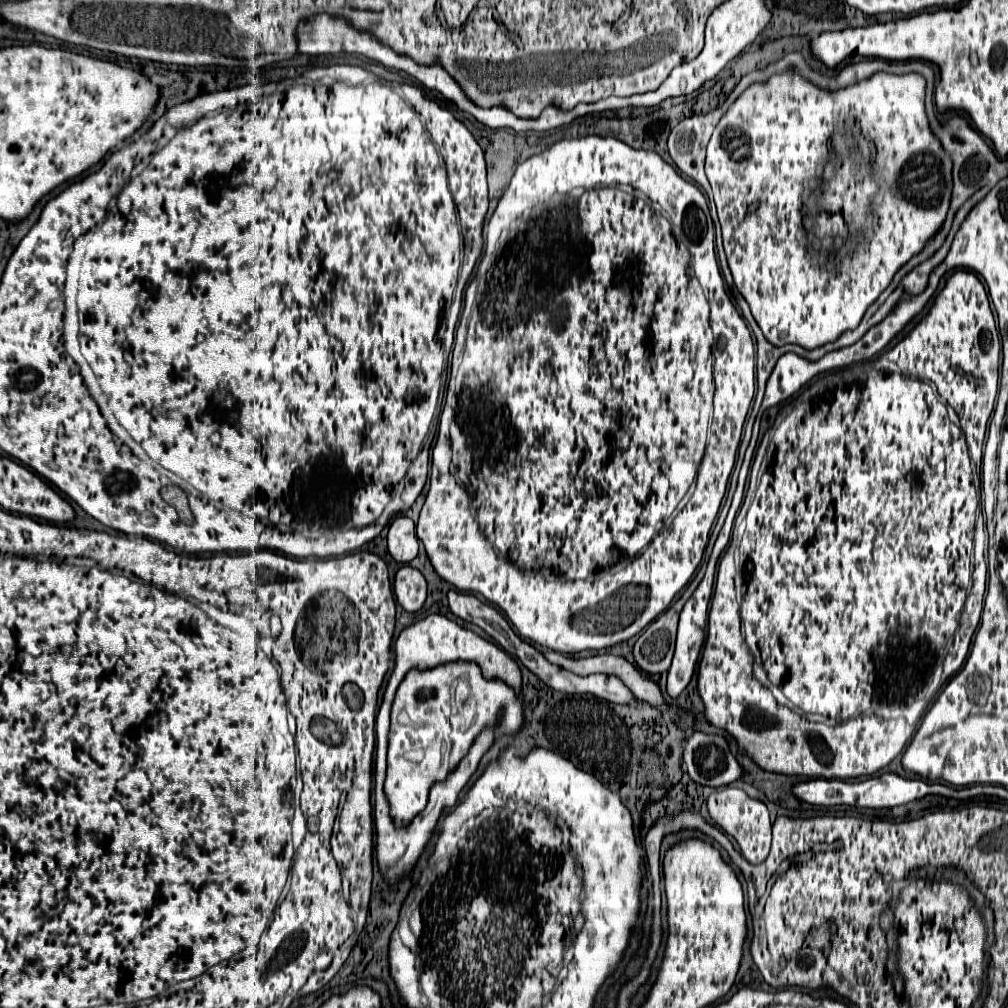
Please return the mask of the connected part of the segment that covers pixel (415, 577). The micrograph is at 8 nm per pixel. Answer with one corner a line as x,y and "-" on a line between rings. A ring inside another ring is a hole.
410,565
402,567
394,579
394,595
396,601
408,611
416,613
422,609
426,601
426,579
418,569
410,569

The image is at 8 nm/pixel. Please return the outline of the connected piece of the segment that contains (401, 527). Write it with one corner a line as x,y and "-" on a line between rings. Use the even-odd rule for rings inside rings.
396,517
388,529
388,551
398,563
410,563
418,555
416,525
410,517

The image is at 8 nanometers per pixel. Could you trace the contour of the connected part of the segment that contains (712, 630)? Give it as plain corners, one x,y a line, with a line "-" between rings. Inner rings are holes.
956,271
948,279
946,287
938,293
930,313
912,329
912,333
904,341
900,341
894,349
884,351
874,360
863,361
844,371
836,371
836,373
828,373
826,377
820,377
816,383
812,383
808,389
802,391
790,415
776,429
774,439
763,437
759,443
760,432
759,437
751,437
732,503
720,531
722,533
724,529
728,529
730,537
720,537
719,533
710,555
710,558
719,558
719,561
714,597
711,599
710,615
708,615
708,637
700,657
698,693
706,707
706,719
716,727
726,729
732,737
736,737
740,749
746,751
762,769
784,773
784,775
804,775
804,777
824,777
824,779
852,779
852,777
872,775
880,771
896,755
904,751
906,741
912,737
918,726
918,715
926,713
934,698
948,681
946,679
950,679
962,667
970,649
972,635
975,634
980,623
986,593
986,579
988,579
984,555
987,534
980,508
981,498
978,497
976,487
972,483
972,465
978,477
980,459
982,459
983,482
996,482
1000,429
996,429
996,423
994,423
992,429
989,426
990,435
986,437
986,425
992,415
994,397
998,391
1000,351
1002,351
1002,339
996,329
984,285
972,271
-
947,406
956,411
960,420
959,426
948,419
-
764,462
766,462
766,472
762,474
760,470
-
864,469
868,469
868,479
862,479
864,473
860,471
-
736,572
742,572
737,576
744,576
744,583
746,583
746,593
742,597
742,611
740,611
740,602
737,600
734,585
-
950,639
952,639
952,645
948,651
946,647
-
752,659
754,659
754,665
762,667
762,672
752,673

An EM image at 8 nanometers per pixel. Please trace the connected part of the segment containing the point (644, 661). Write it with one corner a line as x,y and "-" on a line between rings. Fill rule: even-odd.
684,595
672,607
668,607
638,637
638,641
634,645
634,661
642,671
656,675
656,673
664,673
670,669
670,661
672,661
672,653
674,653
674,641
676,641
678,615
682,611
686,597
688,595

